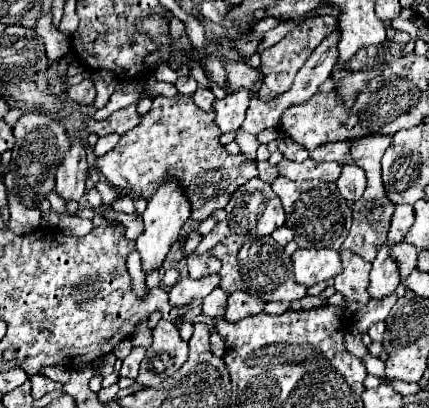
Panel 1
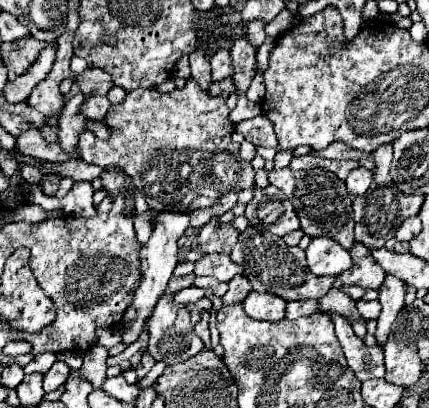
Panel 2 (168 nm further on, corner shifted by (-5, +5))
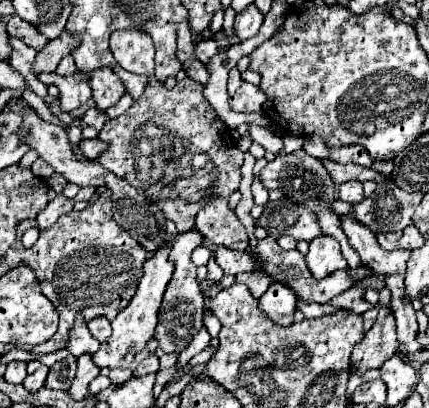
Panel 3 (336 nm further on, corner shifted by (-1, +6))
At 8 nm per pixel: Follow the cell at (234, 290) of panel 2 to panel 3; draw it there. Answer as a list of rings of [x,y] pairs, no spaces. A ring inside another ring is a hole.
[[[261,270],[247,272],[247,274],[237,274],[235,280],[239,284],[245,284],[255,298],[261,298],[267,292],[267,288],[271,286],[271,278],[267,278],[267,274],[263,274]]]

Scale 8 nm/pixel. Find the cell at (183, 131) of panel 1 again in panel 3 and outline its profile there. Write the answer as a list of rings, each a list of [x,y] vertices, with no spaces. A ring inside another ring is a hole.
[[[149,78],[141,98],[133,100],[133,106],[125,114],[109,120],[97,138],[109,144],[109,150],[99,156],[99,162],[117,178],[131,182],[139,194],[145,194],[145,198],[163,208],[165,218],[175,222],[179,232],[193,228],[199,206],[211,198],[229,198],[241,182],[241,164],[245,156],[237,148],[231,130],[225,126],[225,122],[219,120],[217,112],[205,100],[203,86],[191,78],[179,80],[173,90],[167,90],[155,78]]]

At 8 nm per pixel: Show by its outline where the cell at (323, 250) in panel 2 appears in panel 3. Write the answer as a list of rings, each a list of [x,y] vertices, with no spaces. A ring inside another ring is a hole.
[[[319,236],[319,238],[309,242],[307,266],[309,266],[309,272],[317,280],[321,280],[321,278],[327,278],[335,270],[347,268],[347,260],[343,258],[341,246],[335,238]]]

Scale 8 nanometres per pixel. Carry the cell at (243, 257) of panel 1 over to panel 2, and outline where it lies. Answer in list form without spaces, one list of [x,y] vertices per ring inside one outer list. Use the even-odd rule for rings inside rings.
[[[247,227],[243,233],[239,233],[239,239],[231,251],[231,261],[243,267],[243,275],[249,279],[253,291],[259,293],[273,293],[283,297],[285,301],[297,301],[297,299],[319,299],[323,297],[335,277],[315,277],[307,269],[305,251],[299,247],[289,247],[281,237],[257,231],[253,227]]]

